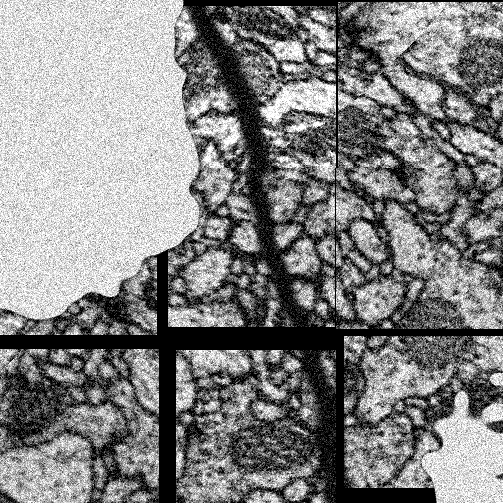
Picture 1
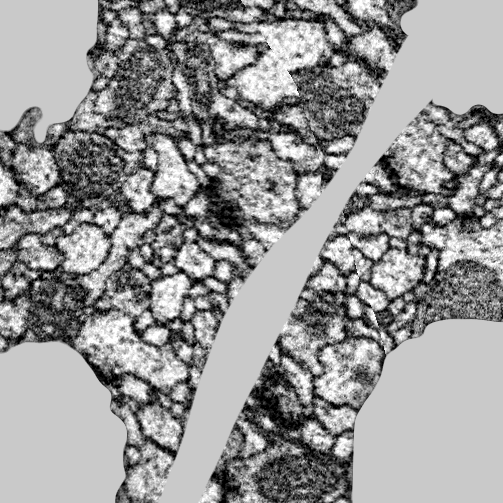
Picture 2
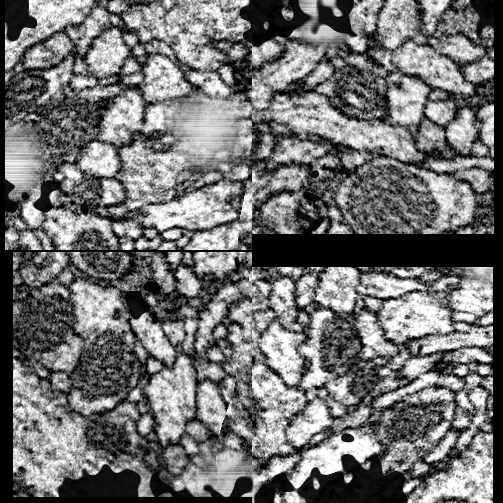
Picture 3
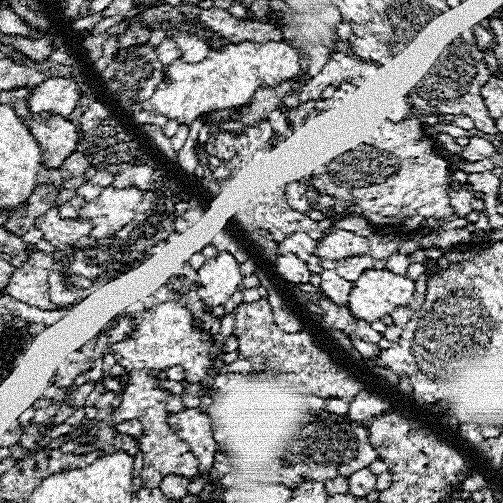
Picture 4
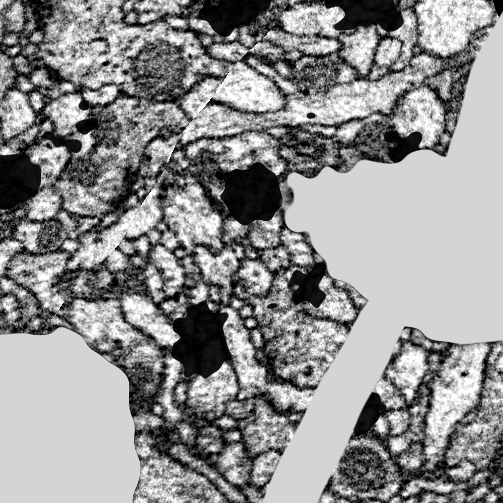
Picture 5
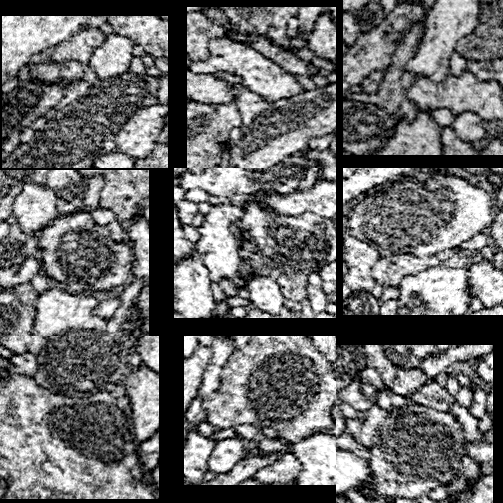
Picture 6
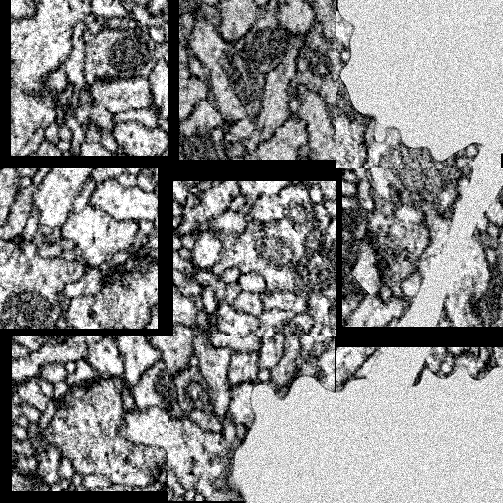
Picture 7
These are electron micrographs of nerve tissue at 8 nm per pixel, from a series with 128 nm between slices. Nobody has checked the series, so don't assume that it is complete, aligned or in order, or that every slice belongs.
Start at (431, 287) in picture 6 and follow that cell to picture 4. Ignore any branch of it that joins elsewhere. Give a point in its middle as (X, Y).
(376, 294)

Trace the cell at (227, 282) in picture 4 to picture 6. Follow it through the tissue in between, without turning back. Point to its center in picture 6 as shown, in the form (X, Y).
(151, 396)

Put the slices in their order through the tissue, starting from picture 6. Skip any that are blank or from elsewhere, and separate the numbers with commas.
6, 3, 5, 7, 1, 2, 4

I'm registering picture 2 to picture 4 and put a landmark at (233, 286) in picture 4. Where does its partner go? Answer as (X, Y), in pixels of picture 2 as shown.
(185, 293)

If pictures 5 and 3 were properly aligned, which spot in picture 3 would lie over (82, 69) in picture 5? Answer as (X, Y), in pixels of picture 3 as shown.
(182, 42)

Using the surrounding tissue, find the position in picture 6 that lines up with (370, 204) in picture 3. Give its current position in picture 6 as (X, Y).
(393, 216)

